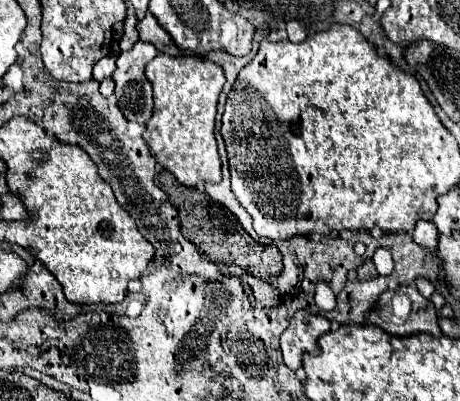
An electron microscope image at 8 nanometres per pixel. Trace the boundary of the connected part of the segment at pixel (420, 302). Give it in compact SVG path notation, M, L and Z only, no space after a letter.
M400 286L400 290L404 294L408 294L410 300L412 300L412 312L410 312L408 320L402 326L396 326L392 322L386 322L380 316L380 312L374 310L372 316L370 316L370 322L376 324L376 326L380 326L380 328L384 328L390 334L396 334L396 336L426 332L426 334L432 334L432 336L440 338L442 336L442 330L438 326L438 312L436 312L434 304L430 300L426 300L424 296L420 296L414 286Z

